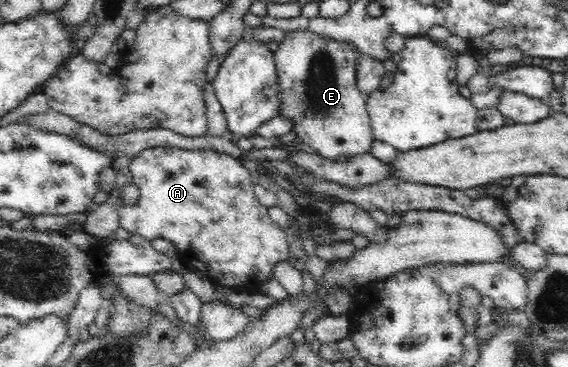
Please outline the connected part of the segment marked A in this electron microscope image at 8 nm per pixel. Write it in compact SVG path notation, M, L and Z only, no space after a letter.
M163 146L155 148L146 148L138 157L135 157L129 164L130 173L133 177L133 185L139 189L139 201L135 205L125 205L119 207L119 227L126 230L130 236L140 236L146 240L156 240L164 238L170 240L176 247L178 255L183 259L182 263L197 271L203 277L209 277L212 283L218 283L222 286L234 289L239 286L260 286L263 282L273 278L274 265L283 262L289 258L289 247L286 241L286 233L276 223L268 217L268 210L261 205L254 194L254 185L251 182L249 172L244 168L238 159L228 154L213 151L210 149L185 150L177 146Z

